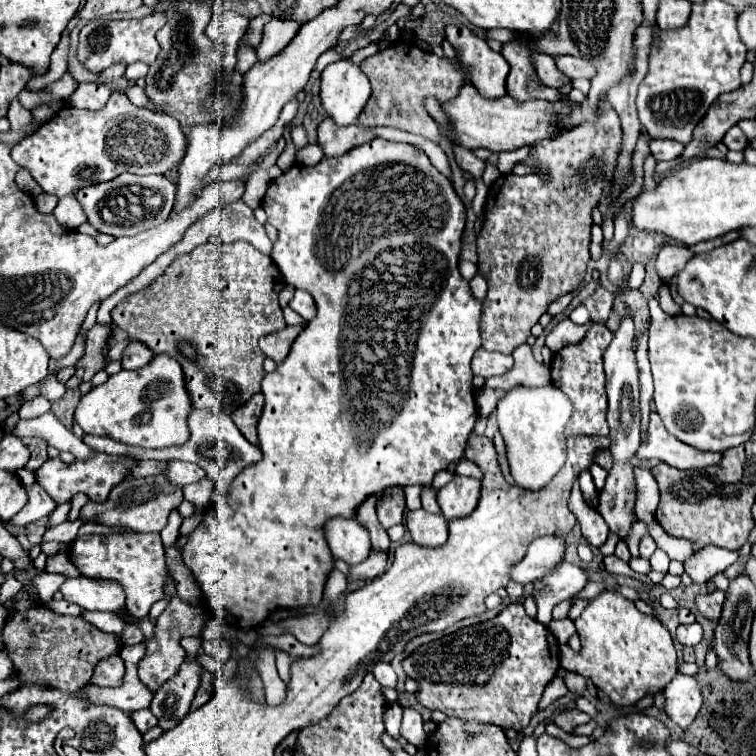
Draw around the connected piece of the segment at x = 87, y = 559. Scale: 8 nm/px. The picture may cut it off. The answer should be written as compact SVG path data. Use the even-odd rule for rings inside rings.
M114 533L114 535L84 535L68 549L70 561L86 577L110 579L122 585L126 593L126 609L134 617L146 617L152 603L164 597L162 585L166 581L166 559L160 533Z

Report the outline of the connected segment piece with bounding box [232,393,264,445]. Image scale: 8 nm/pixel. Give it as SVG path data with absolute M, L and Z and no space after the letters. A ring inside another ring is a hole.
M258 393L248 403L244 403L244 407L240 407L232 413L236 427L254 445L258 445L258 429L256 427L258 427L258 419L262 415L262 409L264 409L264 395Z

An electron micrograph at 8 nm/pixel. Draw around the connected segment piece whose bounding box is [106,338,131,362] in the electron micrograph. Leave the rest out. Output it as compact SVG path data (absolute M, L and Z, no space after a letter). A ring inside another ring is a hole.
M126 338L123 341L116 342L113 347L111 347L106 353L107 361L111 362L120 360L122 358L124 349L128 346L128 343L130 343L130 341L130 338Z

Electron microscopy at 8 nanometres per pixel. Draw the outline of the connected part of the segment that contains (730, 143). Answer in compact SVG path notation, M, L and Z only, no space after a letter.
M736 125L736 127L732 127L732 129L724 135L722 143L724 143L728 149L732 149L732 151L744 151L744 147L748 145L748 139L746 139L746 135L742 133L742 129Z

